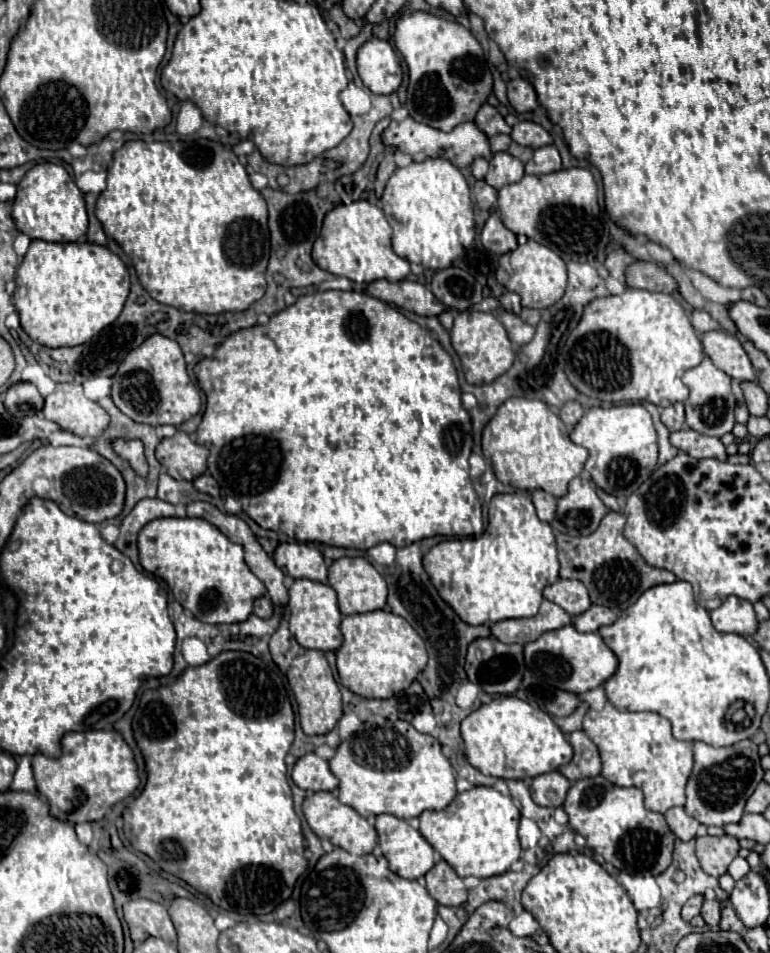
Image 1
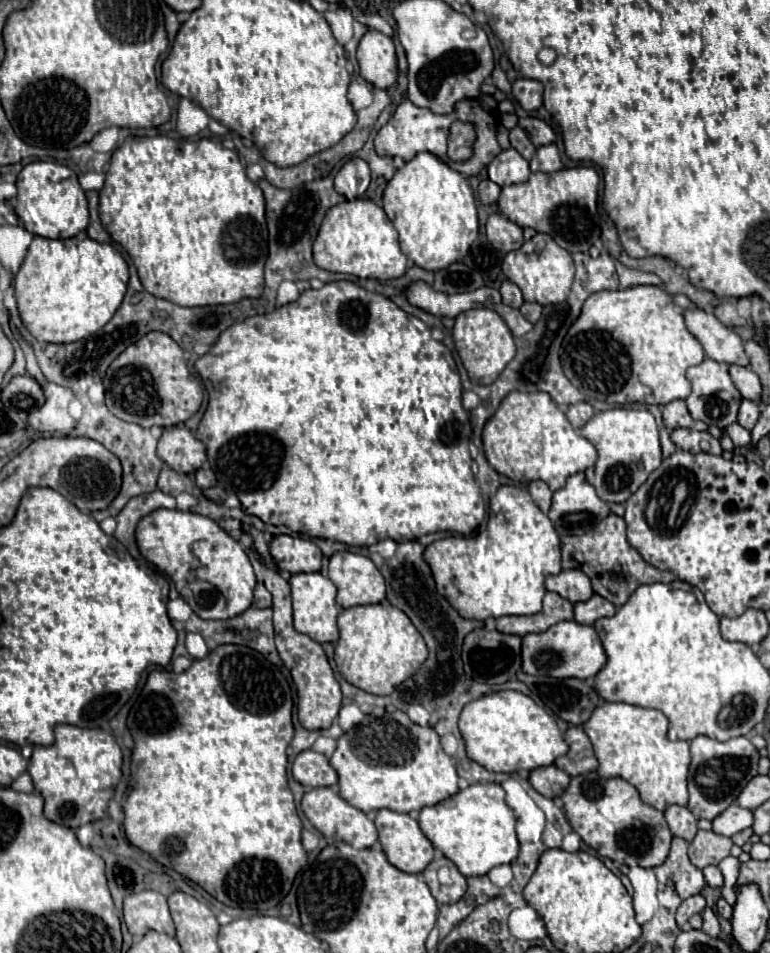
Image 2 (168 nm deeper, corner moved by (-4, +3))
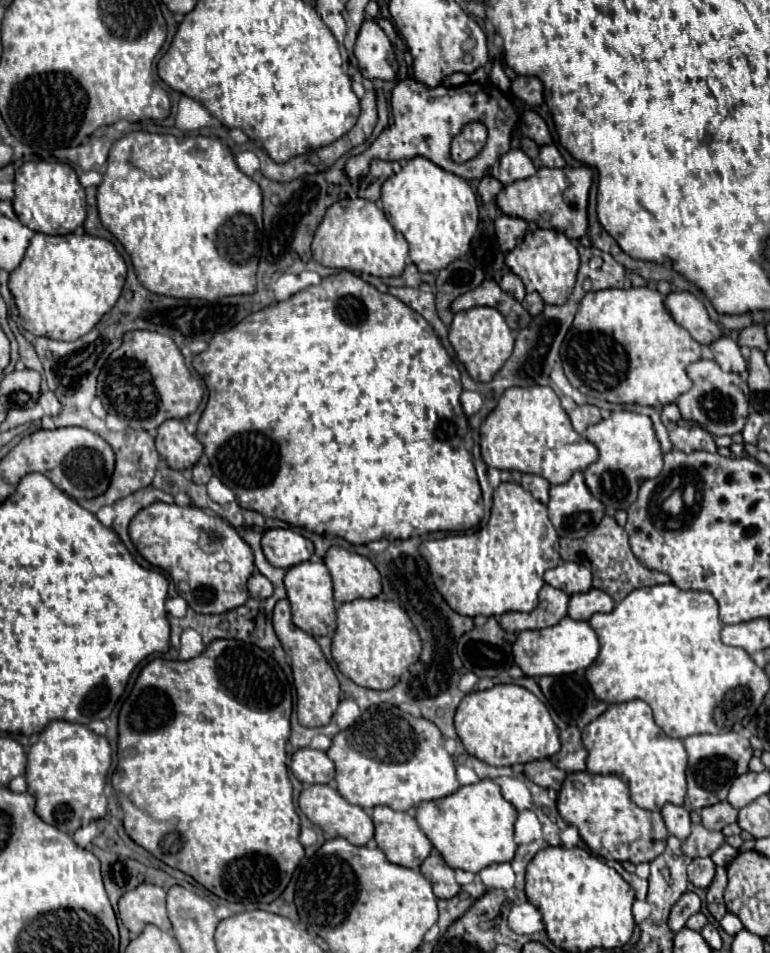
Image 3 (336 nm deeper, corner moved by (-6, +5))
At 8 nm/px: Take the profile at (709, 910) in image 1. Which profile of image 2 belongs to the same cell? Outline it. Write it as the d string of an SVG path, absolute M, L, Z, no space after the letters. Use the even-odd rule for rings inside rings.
M709 907L703 911L703 927L701 927L701 931L705 931L711 937L719 937L719 921L717 921L717 915Z

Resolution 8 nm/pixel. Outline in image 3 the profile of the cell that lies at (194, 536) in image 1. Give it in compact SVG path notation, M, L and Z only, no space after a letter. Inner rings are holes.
M155 503L155 505L149 505L147 509L141 509L133 517L133 521L129 525L129 535L143 559L147 559L151 565L161 567L163 571L167 571L171 575L181 597L189 603L189 607L193 611L205 613L205 615L221 615L225 611L241 607L249 599L247 579L255 573L253 551L239 537L239 533L235 529L221 525L221 521L217 517L213 517L209 511L199 509L195 505L179 507L175 503L173 505Z

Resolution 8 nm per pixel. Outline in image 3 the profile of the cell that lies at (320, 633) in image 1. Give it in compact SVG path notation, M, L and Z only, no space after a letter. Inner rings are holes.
M305 561L303 565L295 565L285 575L285 589L287 599L291 603L293 623L303 629L305 633L311 633L313 637L321 635L333 635L337 621L335 621L335 601L333 601L333 581L325 567L325 563L313 563Z

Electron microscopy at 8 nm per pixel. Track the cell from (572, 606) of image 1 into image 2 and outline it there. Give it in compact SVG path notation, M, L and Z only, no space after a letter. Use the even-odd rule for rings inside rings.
M569 569L569 571L561 571L559 575L549 575L545 579L545 589L559 593L571 603L587 601L593 595L589 577L581 569Z

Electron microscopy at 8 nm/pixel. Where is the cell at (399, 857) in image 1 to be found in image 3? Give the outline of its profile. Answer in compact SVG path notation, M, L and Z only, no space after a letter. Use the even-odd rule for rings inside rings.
M375 807L373 823L375 841L391 863L417 869L431 853L431 841L409 813L399 813L391 807Z

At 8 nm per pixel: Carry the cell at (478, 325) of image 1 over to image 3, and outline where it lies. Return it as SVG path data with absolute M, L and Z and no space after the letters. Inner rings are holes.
M473 307L469 311L455 313L449 327L449 343L453 345L459 361L465 365L473 381L491 381L513 353L513 335L505 317L493 307Z

